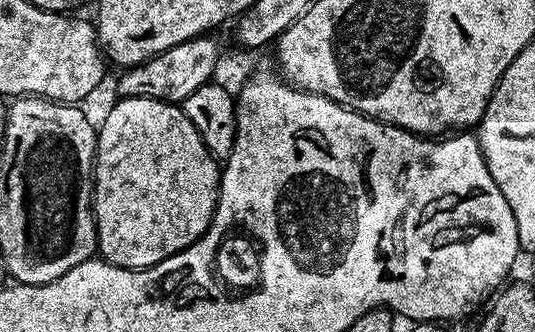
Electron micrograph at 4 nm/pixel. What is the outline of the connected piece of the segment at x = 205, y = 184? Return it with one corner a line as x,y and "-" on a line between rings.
119,97
116,102
116,105
104,115
103,122
98,122
95,139
93,208
95,211
95,230
99,240
97,253
102,260
122,269
148,269
149,266
161,263
165,258
172,257
174,253
180,253
185,247
189,247
209,227
219,198
221,165
211,156
201,139
201,135
197,135
197,127
193,127
193,123
189,123
189,119
178,104
170,101
158,101
152,97

